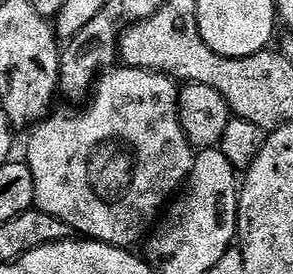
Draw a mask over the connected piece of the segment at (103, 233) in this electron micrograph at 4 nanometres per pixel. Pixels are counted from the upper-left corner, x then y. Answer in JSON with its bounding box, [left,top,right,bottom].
[25,64,196,248]

